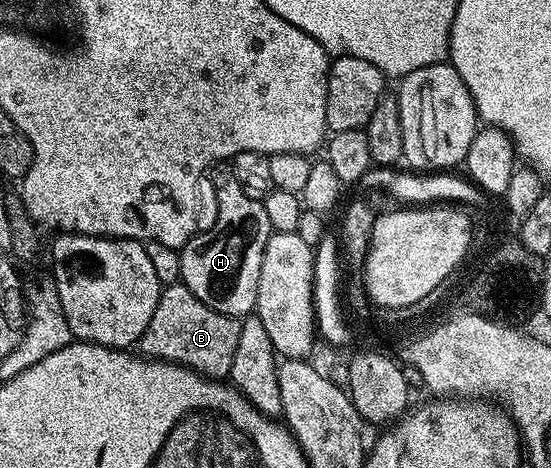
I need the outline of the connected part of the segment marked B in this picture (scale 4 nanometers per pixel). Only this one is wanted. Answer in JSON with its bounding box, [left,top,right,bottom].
[137,281,241,380]

